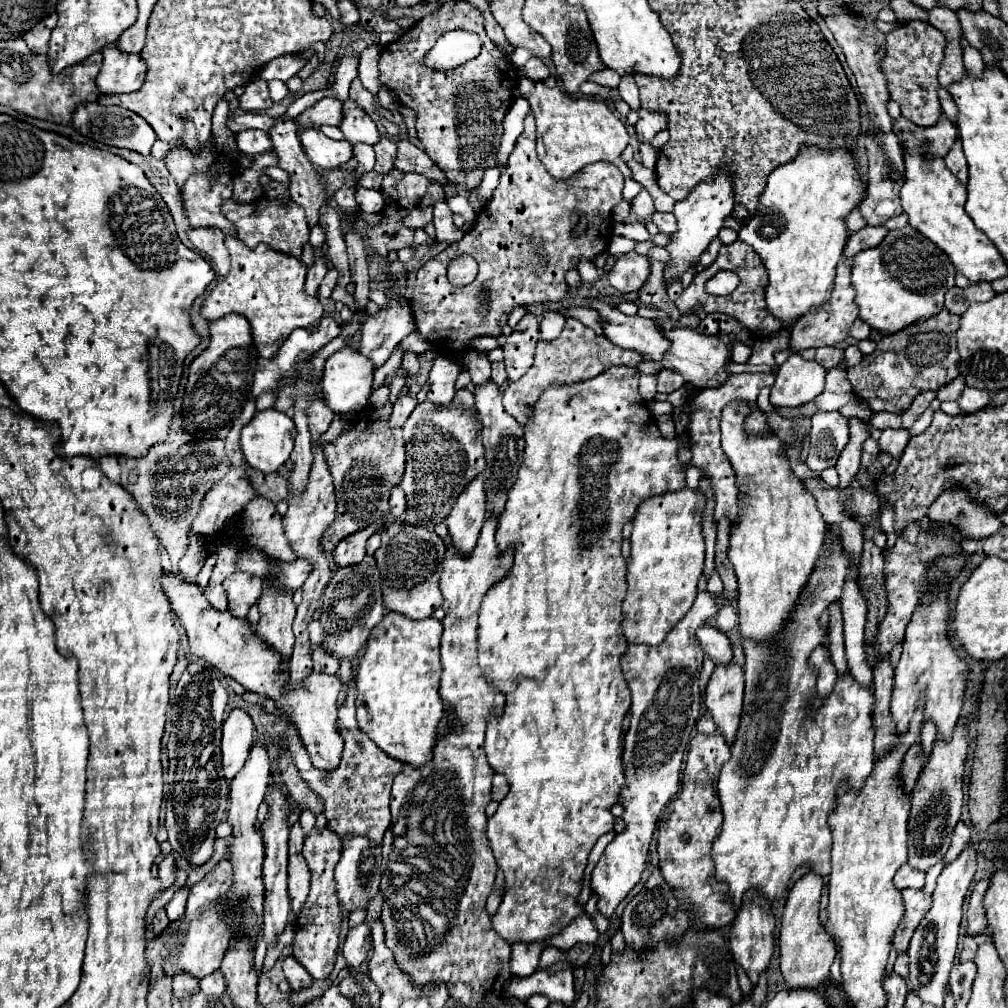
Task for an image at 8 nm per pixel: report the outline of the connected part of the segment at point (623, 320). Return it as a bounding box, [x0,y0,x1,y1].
[587,299,671,367]

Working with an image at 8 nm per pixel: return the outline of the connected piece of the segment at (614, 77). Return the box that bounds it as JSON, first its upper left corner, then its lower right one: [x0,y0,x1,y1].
[591,67,621,87]

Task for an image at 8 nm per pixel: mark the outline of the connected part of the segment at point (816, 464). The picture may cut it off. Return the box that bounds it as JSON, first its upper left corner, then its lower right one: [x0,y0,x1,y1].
[807,411,847,473]

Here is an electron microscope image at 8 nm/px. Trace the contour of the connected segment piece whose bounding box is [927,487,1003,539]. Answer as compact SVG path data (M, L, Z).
M963 487L943 491L927 509L927 517L931 521L951 523L969 539L987 539L1003 527L989 507L977 503Z

